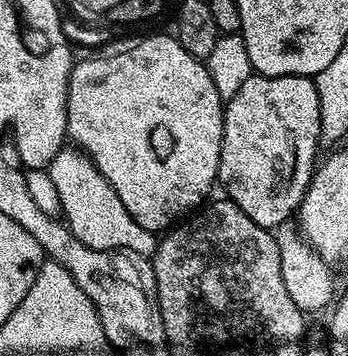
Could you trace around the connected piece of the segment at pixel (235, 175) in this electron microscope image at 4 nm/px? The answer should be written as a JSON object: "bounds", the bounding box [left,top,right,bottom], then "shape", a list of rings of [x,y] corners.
{"bounds":[218,72,321,228],"shape":[[[255,72],[249,73],[247,80],[242,84],[242,88],[238,88],[238,92],[234,92],[234,96],[227,99],[224,107],[224,131],[222,132],[222,152],[220,153],[220,173],[218,175],[219,185],[221,187],[224,185],[224,190],[228,193],[225,194],[227,201],[233,202],[238,208],[242,208],[242,212],[246,212],[246,216],[250,216],[250,220],[254,220],[254,224],[269,228],[279,228],[291,219],[288,218],[291,214],[293,217],[299,211],[304,194],[312,182],[314,163],[317,161],[316,149],[321,149],[321,146],[320,101],[318,100],[318,88],[315,81],[303,74],[266,76],[265,74],[257,74]]]}

